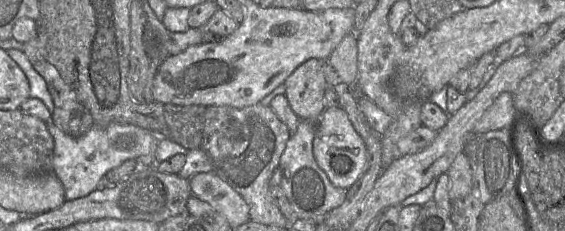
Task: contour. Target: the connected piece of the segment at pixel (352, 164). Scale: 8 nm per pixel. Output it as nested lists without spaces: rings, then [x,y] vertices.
[[[326,107],[318,123],[313,140],[313,154],[317,164],[326,173],[331,183],[348,189],[359,179],[367,162],[365,141],[356,131],[348,114],[341,107]]]

